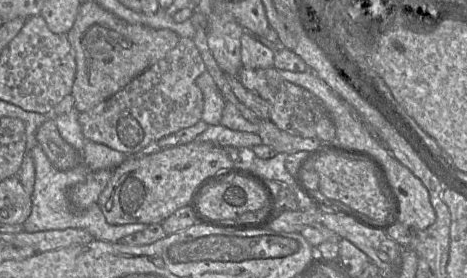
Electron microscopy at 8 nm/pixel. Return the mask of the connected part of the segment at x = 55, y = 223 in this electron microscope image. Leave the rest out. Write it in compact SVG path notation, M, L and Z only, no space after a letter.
M40 144L30 151L34 161L35 181L32 193L31 213L22 224L25 232L36 233L47 230L63 230L78 228L88 231L95 239L107 242L119 242L125 236L143 231L147 225L131 223L111 225L106 221L97 203L91 204L86 210L75 208L67 197L67 189L73 185L84 182L91 170L83 163L67 171L57 170L49 161Z

